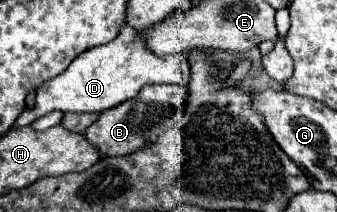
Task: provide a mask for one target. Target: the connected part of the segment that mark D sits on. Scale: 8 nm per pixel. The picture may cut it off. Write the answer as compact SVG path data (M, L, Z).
M127 23L120 27L118 37L112 43L98 45L80 53L68 69L64 69L54 79L48 79L44 85L36 89L34 107L26 107L16 119L16 127L32 125L32 121L40 119L50 111L62 113L102 113L112 109L128 99L134 99L144 83L180 83L188 85L190 65L184 55L168 55L156 57L144 47L144 41L138 31L132 31Z

